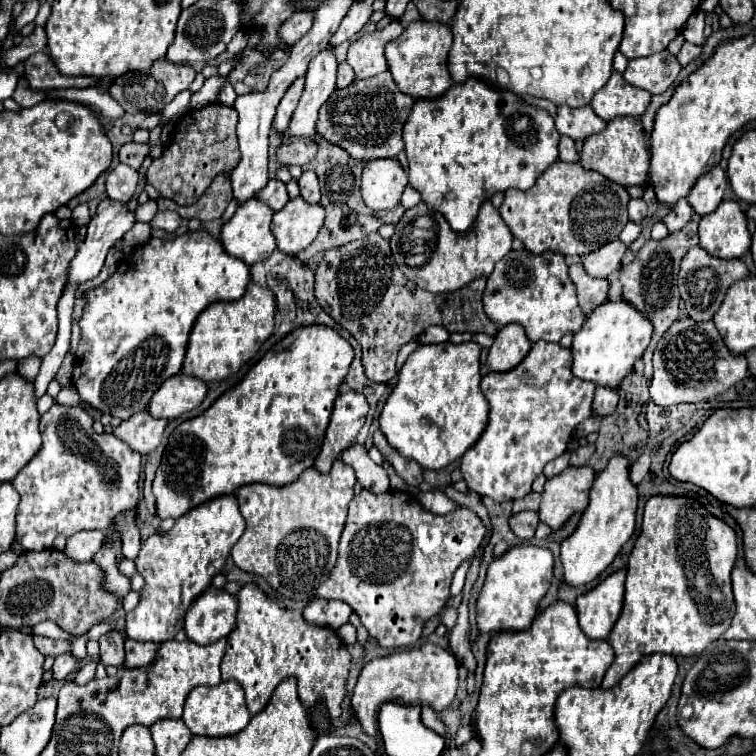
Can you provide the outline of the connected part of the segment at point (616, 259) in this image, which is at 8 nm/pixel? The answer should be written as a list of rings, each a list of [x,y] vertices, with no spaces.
[[[615,239],[611,243],[607,243],[605,247],[585,255],[581,261],[585,265],[585,271],[591,277],[609,277],[613,271],[617,271],[621,267],[621,259],[625,255],[627,247]]]

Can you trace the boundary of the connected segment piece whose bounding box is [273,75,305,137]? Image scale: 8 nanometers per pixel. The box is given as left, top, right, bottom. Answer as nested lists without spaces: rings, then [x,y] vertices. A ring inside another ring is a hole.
[[[305,75],[299,77],[299,79],[295,79],[295,81],[291,83],[291,87],[285,91],[285,95],[283,95],[283,99],[281,99],[279,107],[277,107],[277,115],[275,115],[273,127],[277,129],[277,135],[279,135],[279,137],[281,137],[281,133],[287,129],[287,125],[289,125],[289,121],[291,121],[291,115],[293,115],[297,103],[299,103],[301,93],[303,93],[303,85],[305,85]]]

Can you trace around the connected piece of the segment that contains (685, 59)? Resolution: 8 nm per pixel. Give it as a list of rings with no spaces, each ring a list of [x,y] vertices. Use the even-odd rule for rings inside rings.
[[[685,43],[685,45],[681,47],[677,59],[679,59],[679,63],[685,67],[685,65],[689,65],[693,59],[697,59],[699,55],[701,55],[701,47],[697,47],[697,45],[693,45],[693,43]]]

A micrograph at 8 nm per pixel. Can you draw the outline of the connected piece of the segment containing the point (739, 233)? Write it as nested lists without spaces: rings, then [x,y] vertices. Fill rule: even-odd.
[[[723,201],[717,211],[701,217],[699,239],[711,257],[739,259],[751,245],[745,213],[735,201]]]

